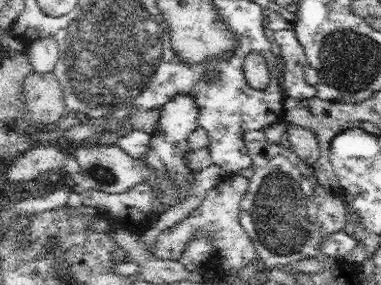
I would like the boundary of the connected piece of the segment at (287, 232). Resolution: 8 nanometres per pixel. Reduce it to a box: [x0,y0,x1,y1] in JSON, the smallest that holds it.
[239,130,356,269]

